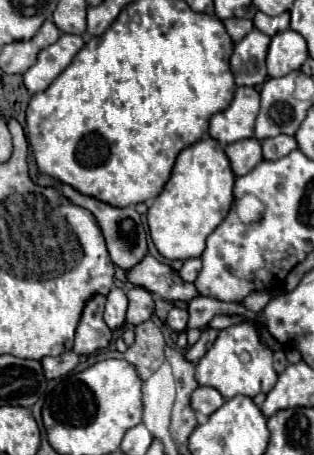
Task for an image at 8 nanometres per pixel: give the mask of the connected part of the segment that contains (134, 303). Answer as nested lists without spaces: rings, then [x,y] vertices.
[[[133,287],[131,291],[127,291],[129,297],[129,309],[127,309],[127,323],[129,325],[137,325],[143,323],[145,319],[149,319],[153,315],[153,297],[147,289],[143,287]]]

